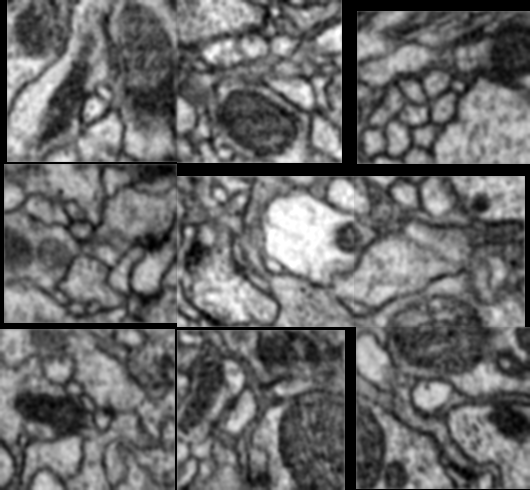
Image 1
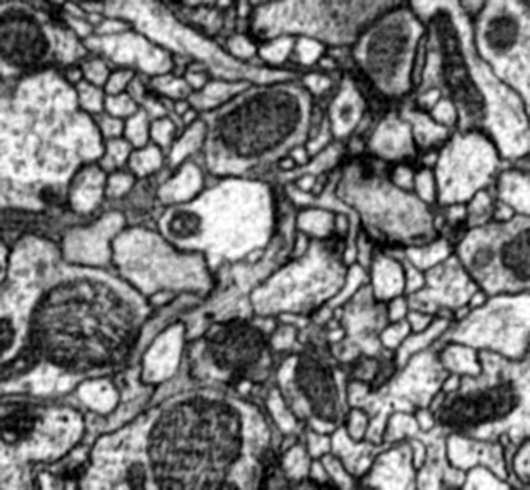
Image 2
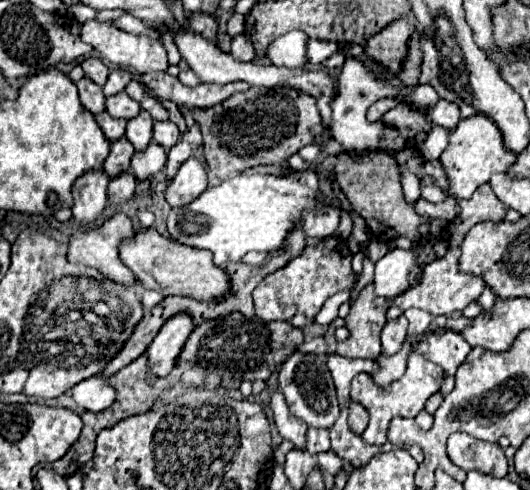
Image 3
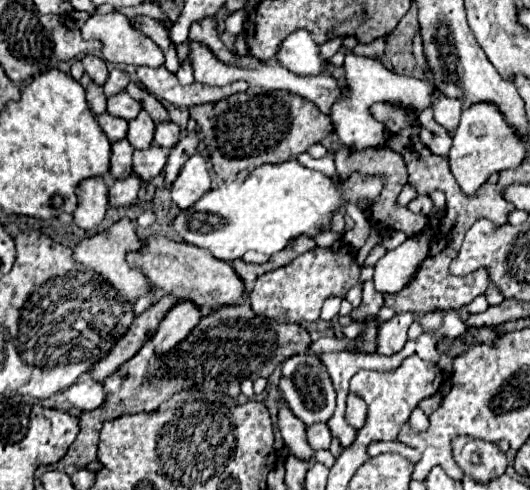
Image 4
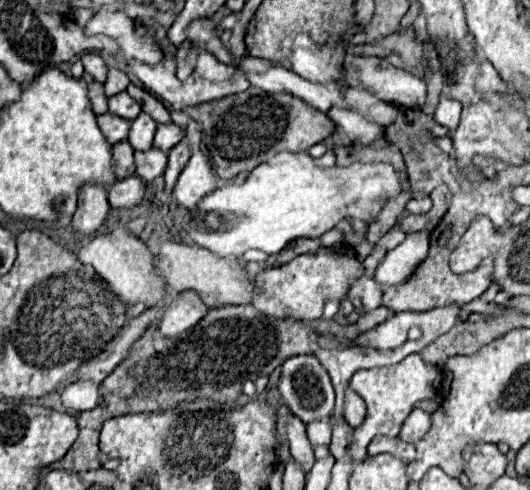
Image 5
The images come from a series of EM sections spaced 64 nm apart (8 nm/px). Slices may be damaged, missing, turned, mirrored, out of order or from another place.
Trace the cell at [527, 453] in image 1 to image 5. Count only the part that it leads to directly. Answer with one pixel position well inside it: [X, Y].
[18, 440]

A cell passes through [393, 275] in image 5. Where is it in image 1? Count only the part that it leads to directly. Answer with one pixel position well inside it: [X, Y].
[145, 276]

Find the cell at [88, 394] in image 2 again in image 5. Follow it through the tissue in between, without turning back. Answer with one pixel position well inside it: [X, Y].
[78, 396]

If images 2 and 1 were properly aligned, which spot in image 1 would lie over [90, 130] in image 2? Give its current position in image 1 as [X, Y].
[442, 140]

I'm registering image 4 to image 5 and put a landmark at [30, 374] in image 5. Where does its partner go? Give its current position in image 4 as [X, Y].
[30, 374]

